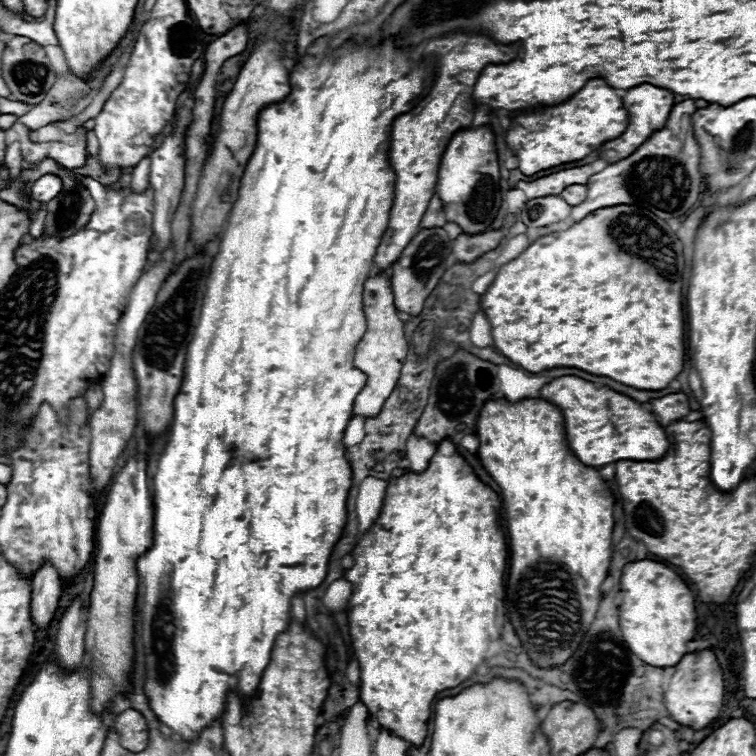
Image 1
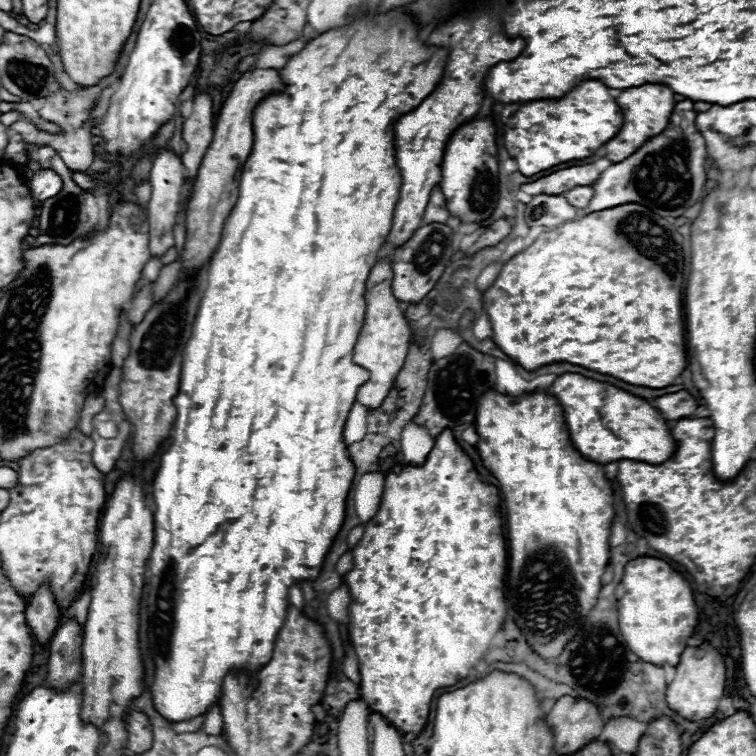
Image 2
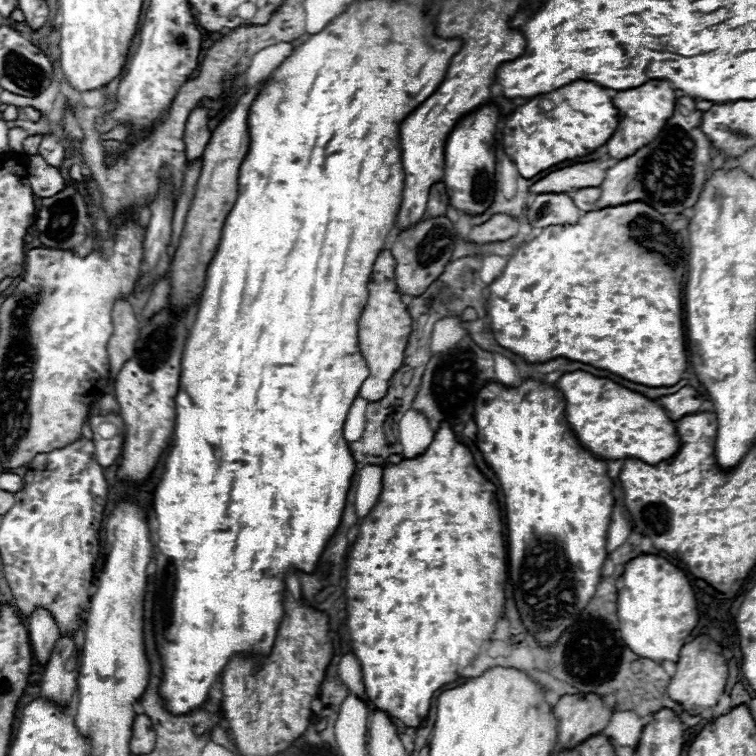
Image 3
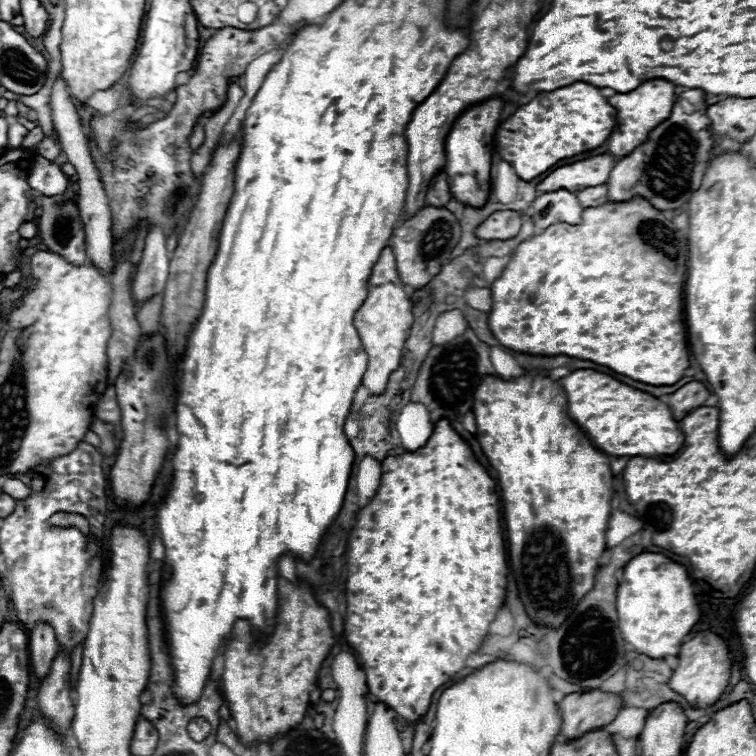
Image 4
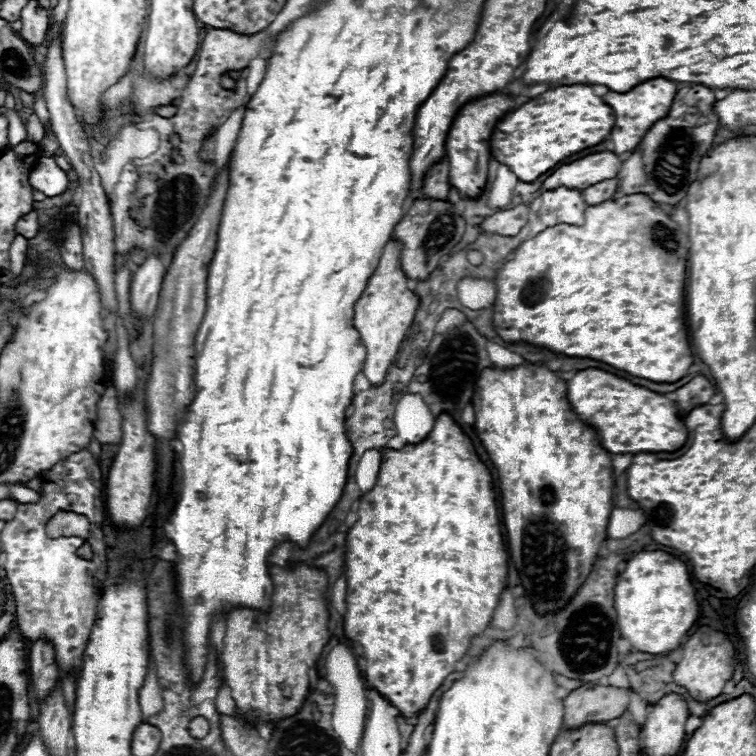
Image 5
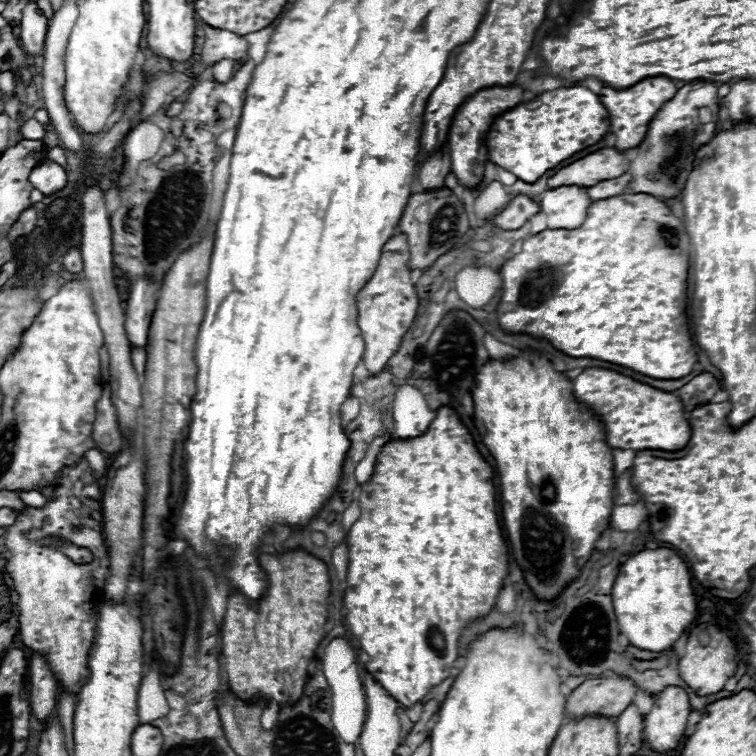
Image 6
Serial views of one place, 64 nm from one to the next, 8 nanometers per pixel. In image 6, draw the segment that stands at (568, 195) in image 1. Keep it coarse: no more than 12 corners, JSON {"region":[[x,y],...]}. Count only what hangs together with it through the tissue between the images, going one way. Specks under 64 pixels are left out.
{"region":[[630,176],[604,180],[588,188],[592,202],[626,192]]}

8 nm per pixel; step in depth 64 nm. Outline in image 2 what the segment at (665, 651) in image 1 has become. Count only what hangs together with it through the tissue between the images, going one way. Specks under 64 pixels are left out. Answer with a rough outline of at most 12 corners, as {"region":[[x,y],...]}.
{"region":[[664,560],[626,564],[628,648],[676,666],[698,624],[690,584]]}

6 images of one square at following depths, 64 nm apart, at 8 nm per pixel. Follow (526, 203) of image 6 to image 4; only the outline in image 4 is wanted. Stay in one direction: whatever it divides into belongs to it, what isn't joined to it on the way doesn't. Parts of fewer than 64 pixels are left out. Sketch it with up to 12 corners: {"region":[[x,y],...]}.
{"region":[[494,212],[476,228],[480,240],[508,240],[524,216]]}

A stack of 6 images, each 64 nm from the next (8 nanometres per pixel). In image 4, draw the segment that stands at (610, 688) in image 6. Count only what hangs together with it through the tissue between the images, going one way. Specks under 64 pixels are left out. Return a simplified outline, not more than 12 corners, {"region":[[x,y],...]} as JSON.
{"region":[[568,694],[558,704],[562,738],[576,740],[610,724],[620,696]]}

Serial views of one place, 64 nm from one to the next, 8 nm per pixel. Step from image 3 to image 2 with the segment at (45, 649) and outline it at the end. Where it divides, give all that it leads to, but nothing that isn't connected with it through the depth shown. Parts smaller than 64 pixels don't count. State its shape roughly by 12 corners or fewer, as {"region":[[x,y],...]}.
{"region":[[42,584],[26,608],[28,626],[40,644],[58,628],[52,586]]}

